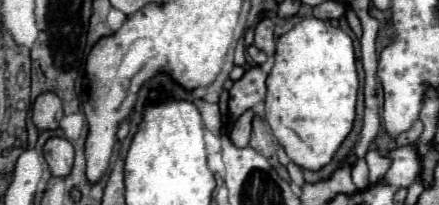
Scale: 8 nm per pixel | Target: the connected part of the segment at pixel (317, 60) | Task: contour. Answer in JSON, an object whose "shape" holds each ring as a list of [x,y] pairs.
{"shape":[[[302,19],[288,33],[284,33],[276,43],[274,67],[266,79],[266,119],[272,127],[276,141],[284,147],[286,155],[300,167],[316,171],[328,165],[346,139],[354,123],[356,95],[358,95],[358,75],[356,75],[356,55],[352,39],[330,21],[320,19]]]}

